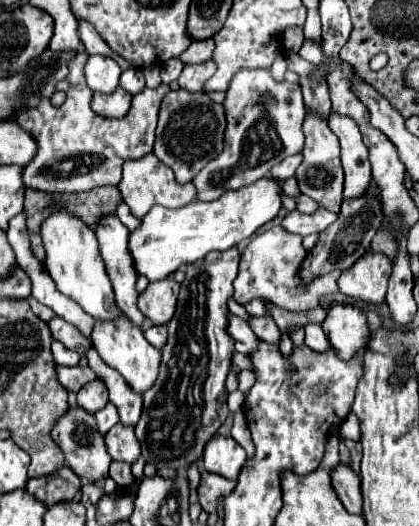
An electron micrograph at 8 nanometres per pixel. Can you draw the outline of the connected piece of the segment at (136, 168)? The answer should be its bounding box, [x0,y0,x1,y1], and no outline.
[119,154,197,218]

